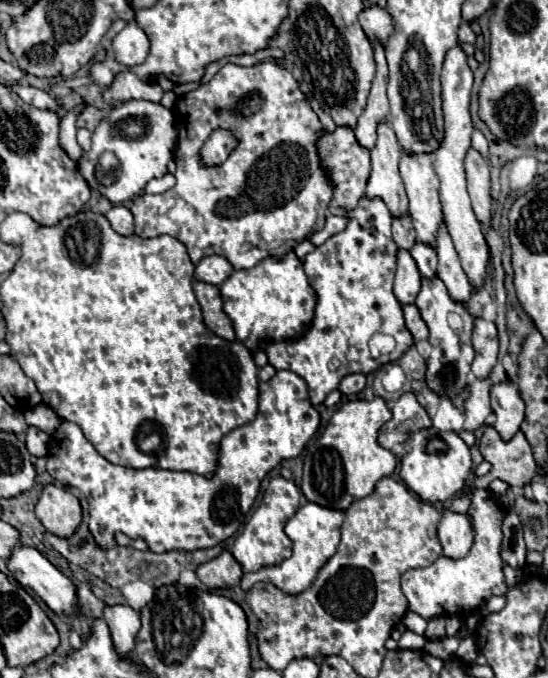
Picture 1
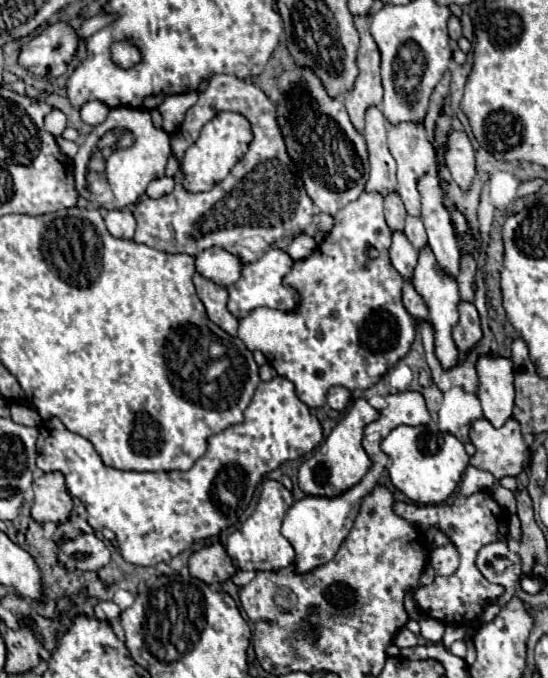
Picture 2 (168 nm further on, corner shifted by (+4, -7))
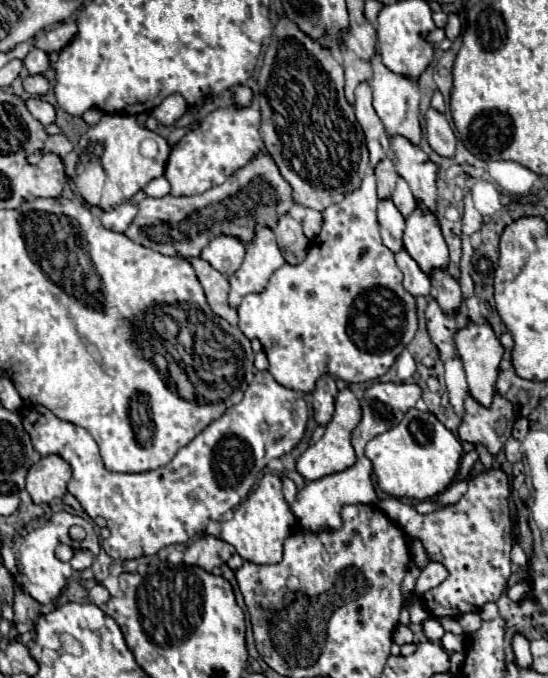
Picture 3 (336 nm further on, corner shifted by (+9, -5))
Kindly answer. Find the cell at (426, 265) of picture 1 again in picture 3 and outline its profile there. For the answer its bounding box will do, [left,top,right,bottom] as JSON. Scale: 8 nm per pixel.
[392,177,416,217]

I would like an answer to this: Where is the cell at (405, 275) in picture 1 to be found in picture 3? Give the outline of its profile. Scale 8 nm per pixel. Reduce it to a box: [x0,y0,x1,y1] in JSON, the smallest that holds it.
[378,199,404,253]

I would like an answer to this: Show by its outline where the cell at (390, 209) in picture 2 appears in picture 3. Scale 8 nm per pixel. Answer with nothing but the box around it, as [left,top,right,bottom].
[374,157,398,199]

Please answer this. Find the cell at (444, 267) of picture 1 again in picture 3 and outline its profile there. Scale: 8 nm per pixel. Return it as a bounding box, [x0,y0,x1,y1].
[390,137,436,211]

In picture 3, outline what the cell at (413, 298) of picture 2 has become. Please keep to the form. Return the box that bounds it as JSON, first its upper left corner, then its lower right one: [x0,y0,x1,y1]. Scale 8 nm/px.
[396,249,430,297]

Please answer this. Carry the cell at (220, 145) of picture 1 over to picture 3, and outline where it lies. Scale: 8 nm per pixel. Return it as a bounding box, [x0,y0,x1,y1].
[164,107,264,195]

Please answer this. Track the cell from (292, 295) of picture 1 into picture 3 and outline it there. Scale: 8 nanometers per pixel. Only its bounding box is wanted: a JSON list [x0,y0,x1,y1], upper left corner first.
[230,225,286,307]

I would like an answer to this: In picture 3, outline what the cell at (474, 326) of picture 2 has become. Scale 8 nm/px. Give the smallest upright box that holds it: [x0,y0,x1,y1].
[430,269,462,315]

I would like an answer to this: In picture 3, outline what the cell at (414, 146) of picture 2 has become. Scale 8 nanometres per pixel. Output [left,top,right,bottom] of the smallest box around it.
[370,51,420,143]

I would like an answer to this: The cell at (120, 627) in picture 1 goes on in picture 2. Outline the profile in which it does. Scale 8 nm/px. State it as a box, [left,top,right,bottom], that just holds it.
[95,601,121,625]

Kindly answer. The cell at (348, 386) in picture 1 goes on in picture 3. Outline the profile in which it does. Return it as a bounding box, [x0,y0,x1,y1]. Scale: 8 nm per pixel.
[314,375,338,425]

